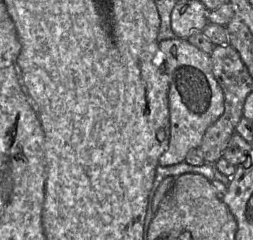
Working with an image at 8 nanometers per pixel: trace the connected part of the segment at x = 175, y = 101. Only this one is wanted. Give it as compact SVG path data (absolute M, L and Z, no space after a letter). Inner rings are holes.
M178 37L160 41L159 50L169 77L169 143L159 158L159 165L166 167L184 162L187 153L199 147L207 128L223 114L224 96L213 75L209 54Z

